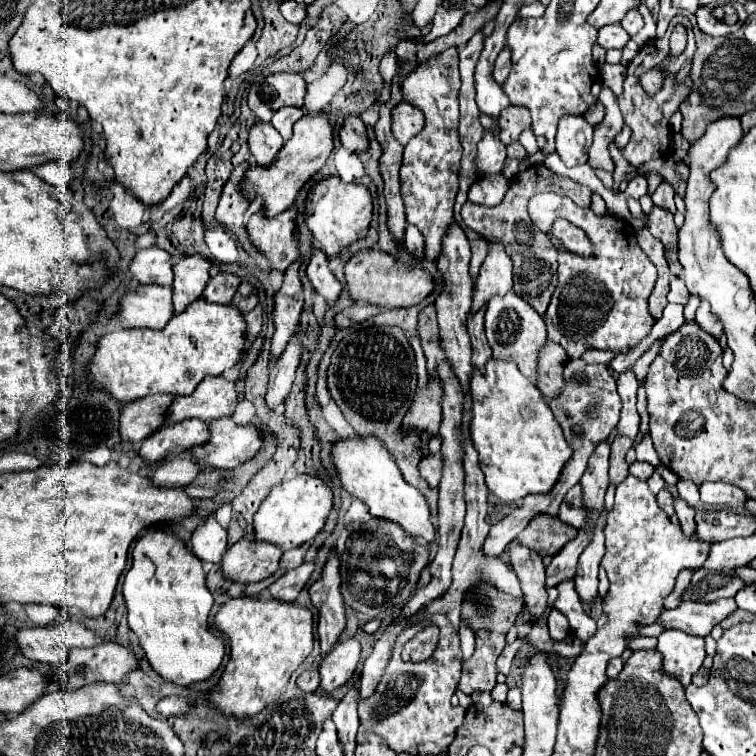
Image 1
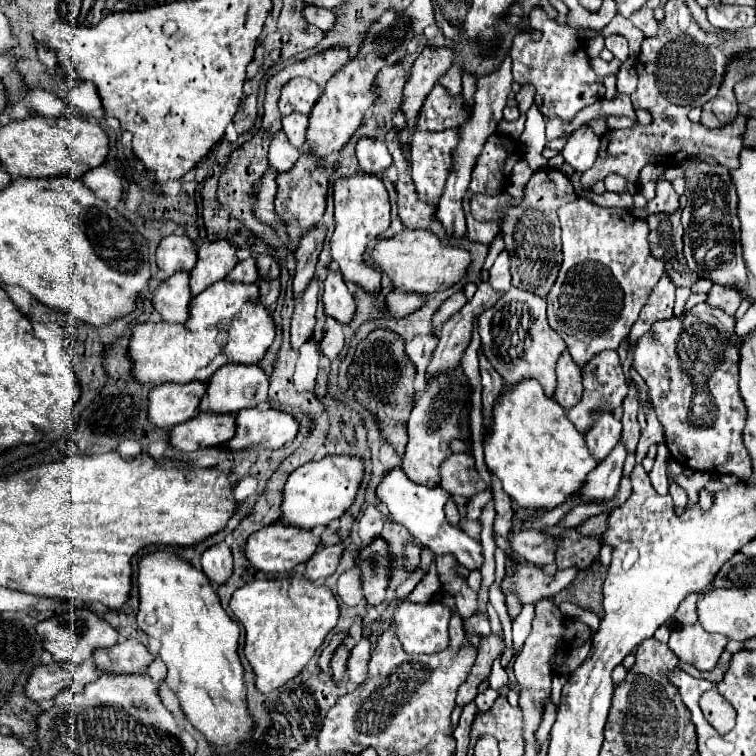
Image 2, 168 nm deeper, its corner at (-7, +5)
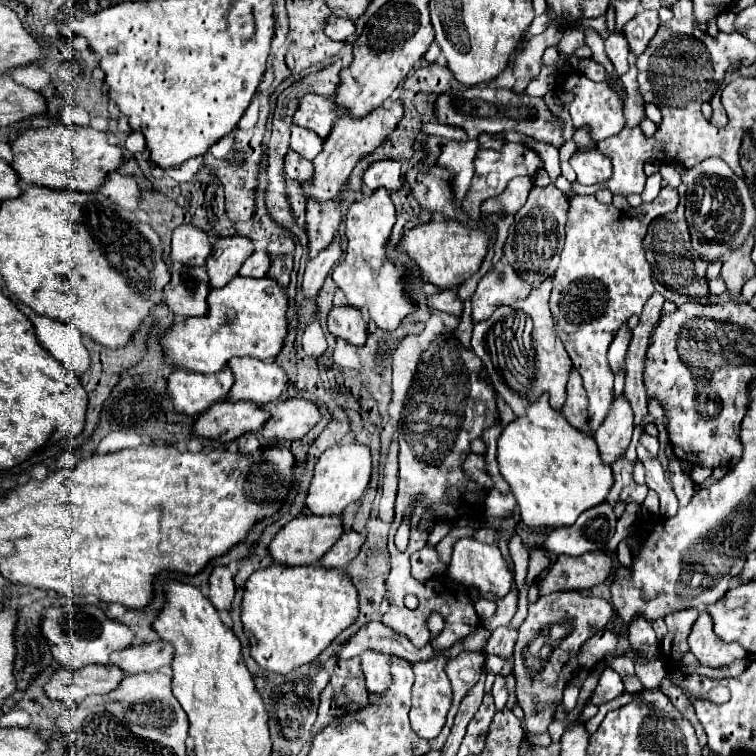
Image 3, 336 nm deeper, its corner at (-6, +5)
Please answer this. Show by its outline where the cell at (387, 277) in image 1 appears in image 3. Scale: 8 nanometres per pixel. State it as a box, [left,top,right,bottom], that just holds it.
[396,220,488,290]

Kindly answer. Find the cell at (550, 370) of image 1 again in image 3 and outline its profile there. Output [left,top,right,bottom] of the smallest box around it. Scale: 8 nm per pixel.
[562,368,586,430]

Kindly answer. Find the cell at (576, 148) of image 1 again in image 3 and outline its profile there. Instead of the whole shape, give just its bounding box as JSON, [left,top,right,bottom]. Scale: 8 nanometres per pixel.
[570,150,612,184]

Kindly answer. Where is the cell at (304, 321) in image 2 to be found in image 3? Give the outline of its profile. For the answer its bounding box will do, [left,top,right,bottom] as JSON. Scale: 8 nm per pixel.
[302,238,342,300]

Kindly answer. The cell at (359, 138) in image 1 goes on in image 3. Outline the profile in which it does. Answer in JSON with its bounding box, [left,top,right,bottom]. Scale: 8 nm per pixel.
[364,160,402,192]

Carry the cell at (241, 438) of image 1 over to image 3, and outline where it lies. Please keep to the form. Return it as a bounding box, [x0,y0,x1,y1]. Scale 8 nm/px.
[260,398,320,440]

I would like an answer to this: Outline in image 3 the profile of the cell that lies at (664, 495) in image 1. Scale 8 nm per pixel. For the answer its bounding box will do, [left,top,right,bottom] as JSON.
[668,459,694,506]

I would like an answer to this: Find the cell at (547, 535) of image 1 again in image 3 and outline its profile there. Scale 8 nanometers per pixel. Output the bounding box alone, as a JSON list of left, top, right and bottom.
[540,552,612,596]

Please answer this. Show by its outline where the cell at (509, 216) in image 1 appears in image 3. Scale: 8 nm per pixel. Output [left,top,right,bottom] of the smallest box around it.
[504,184,568,286]

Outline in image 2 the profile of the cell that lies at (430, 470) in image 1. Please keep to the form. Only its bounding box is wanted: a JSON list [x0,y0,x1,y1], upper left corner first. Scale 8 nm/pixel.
[441,454,487,498]

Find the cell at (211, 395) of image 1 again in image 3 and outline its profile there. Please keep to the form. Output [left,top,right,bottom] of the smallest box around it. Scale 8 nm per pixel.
[226,358,288,406]

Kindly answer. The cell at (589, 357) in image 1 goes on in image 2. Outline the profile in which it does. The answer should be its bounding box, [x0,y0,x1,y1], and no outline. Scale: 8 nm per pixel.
[633,304,751,478]

